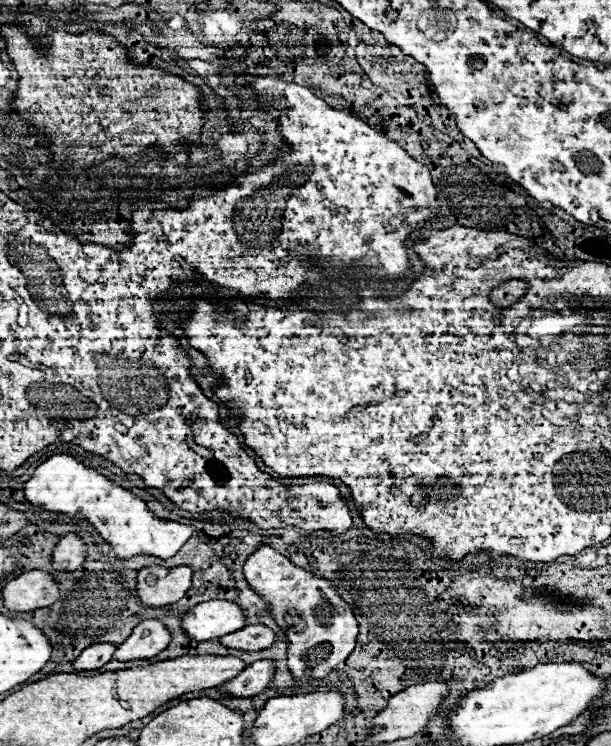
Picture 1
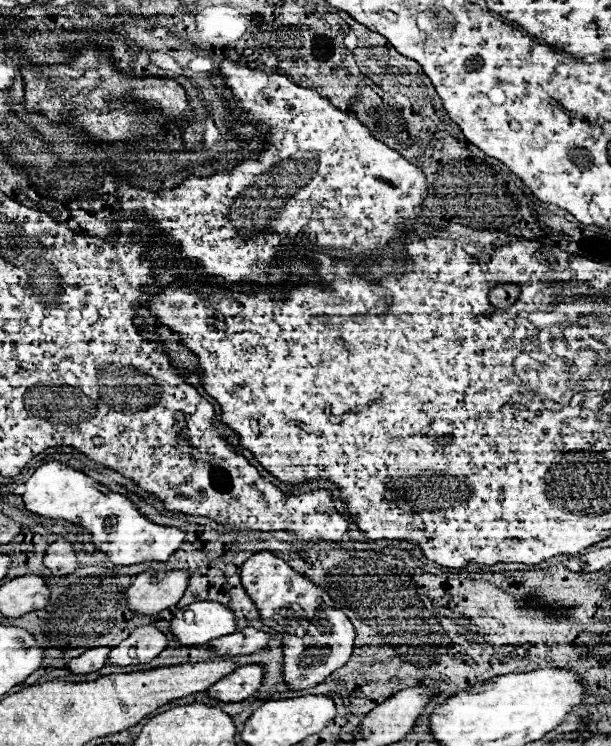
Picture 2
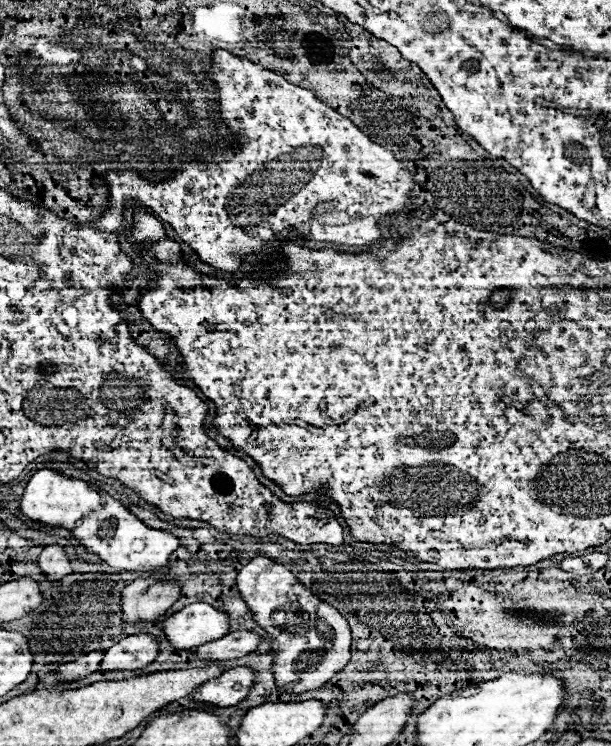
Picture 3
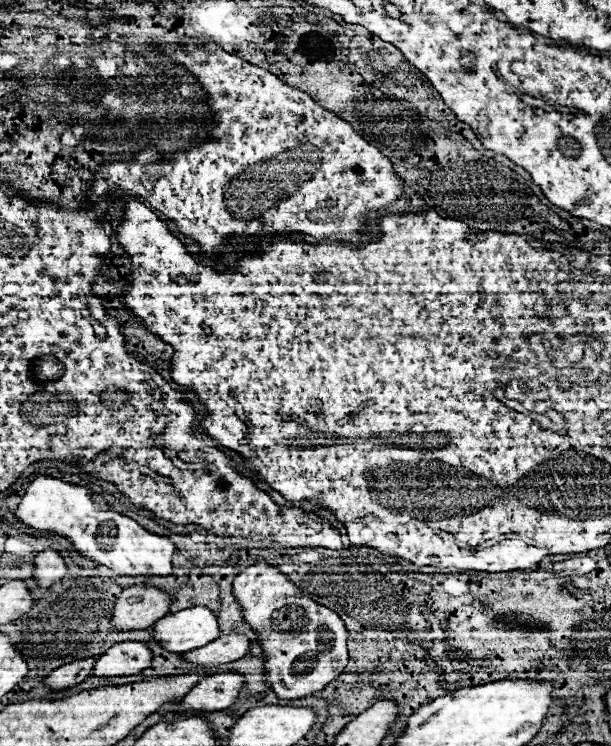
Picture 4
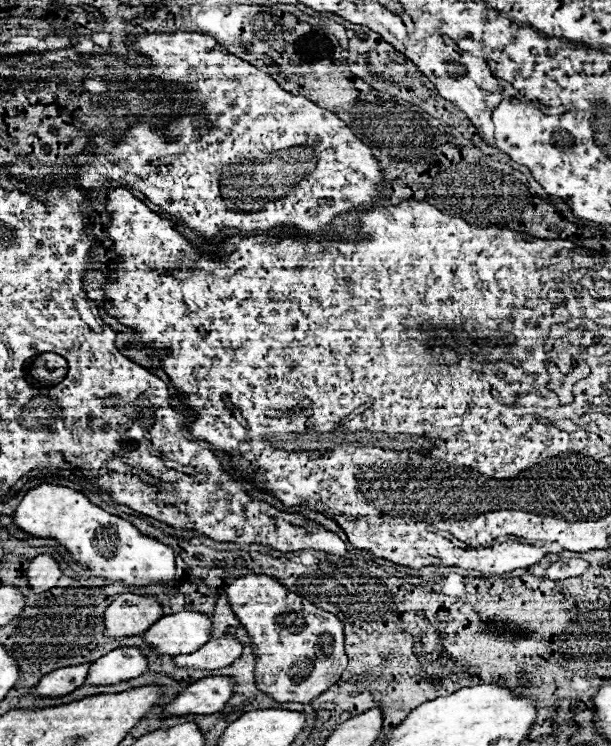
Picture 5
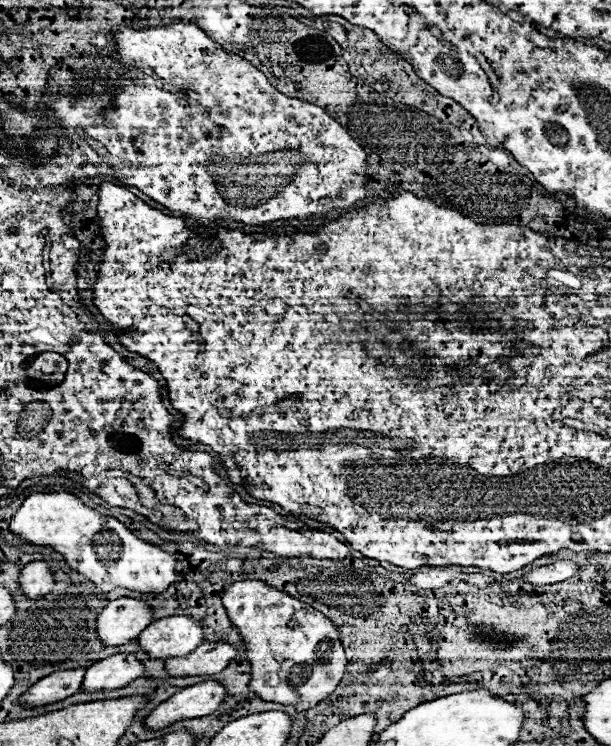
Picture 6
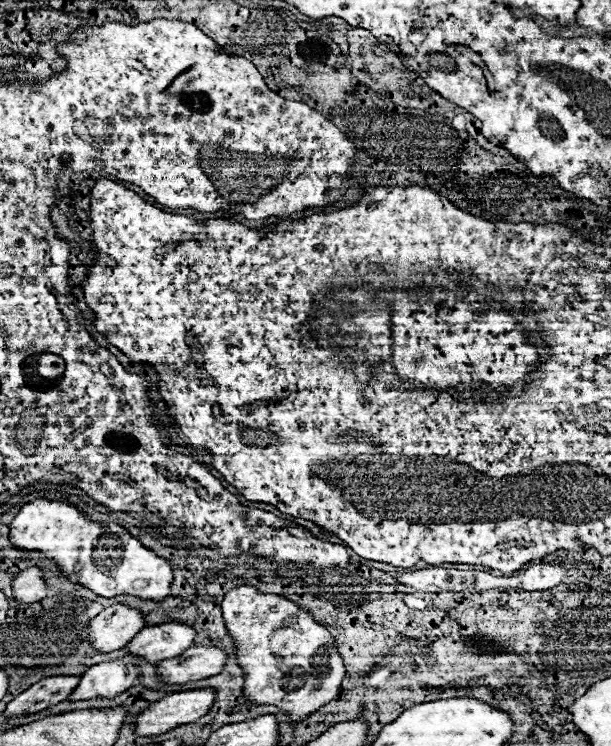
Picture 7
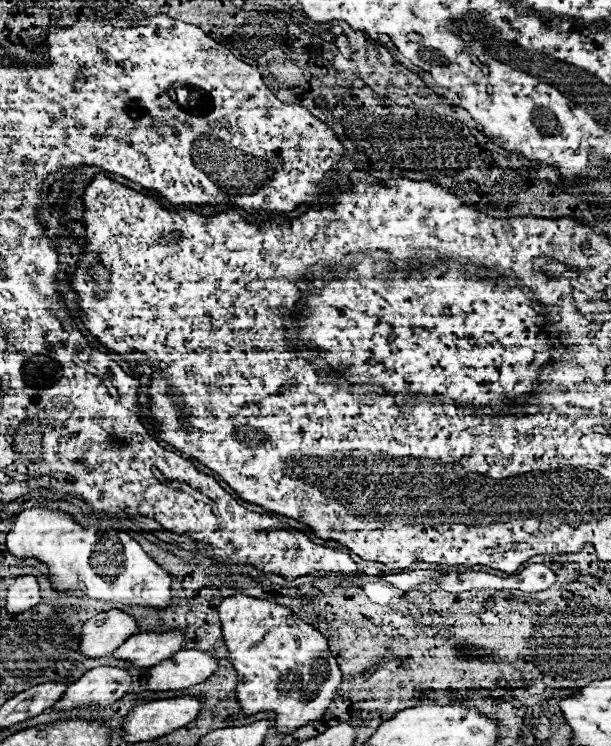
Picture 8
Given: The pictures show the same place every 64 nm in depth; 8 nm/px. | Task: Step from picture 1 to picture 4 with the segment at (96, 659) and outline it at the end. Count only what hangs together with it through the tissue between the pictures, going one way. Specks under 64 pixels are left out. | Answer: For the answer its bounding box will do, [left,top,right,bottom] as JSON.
[46,658,96,690]

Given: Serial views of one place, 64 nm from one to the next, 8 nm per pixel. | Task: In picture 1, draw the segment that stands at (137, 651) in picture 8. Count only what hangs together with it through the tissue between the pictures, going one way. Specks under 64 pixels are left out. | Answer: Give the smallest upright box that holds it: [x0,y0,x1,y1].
[182,600,246,642]

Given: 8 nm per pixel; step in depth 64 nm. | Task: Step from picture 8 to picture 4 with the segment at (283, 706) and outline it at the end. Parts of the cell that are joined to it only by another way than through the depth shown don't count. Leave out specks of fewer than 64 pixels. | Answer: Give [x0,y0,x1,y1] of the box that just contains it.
[234,562,348,700]

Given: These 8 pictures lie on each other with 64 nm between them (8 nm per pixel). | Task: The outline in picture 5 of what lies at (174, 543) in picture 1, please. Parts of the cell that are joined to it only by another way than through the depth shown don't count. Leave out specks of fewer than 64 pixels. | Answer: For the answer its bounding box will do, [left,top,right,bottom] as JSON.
[14,482,174,586]

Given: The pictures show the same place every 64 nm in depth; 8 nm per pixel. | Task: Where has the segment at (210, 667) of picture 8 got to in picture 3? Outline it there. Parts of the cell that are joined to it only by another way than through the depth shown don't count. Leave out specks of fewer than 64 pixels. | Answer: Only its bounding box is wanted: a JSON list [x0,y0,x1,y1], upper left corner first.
[196,630,262,660]

